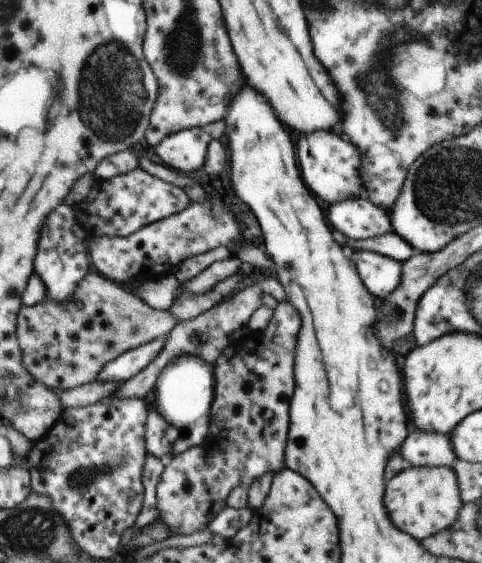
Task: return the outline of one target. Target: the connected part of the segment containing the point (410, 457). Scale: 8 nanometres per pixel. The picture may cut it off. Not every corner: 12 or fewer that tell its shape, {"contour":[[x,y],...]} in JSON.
{"contour":[[414,427],[400,447],[404,465],[450,467],[449,434]]}

